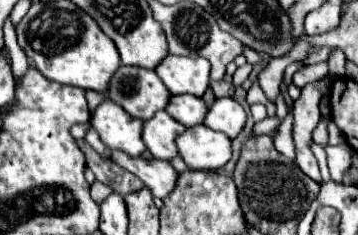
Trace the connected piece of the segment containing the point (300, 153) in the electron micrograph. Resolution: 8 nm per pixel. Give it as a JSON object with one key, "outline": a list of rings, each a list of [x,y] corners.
{"outline":[[[320,79],[310,83],[302,89],[302,95],[294,101],[294,125],[292,125],[292,139],[296,145],[296,165],[314,181],[322,181],[320,169],[316,163],[314,153],[310,151],[312,145],[312,129],[320,121],[320,99],[328,95],[332,81]]]}

